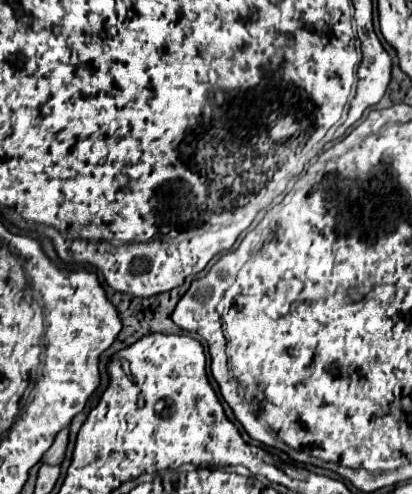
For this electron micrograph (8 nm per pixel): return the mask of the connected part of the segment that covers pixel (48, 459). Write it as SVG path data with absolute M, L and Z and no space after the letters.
M70 427L62 429L62 431L56 435L52 447L50 447L50 449L44 453L44 457L42 457L44 463L48 463L48 465L60 465L60 463L64 461L66 447L68 447L68 435L70 435Z

